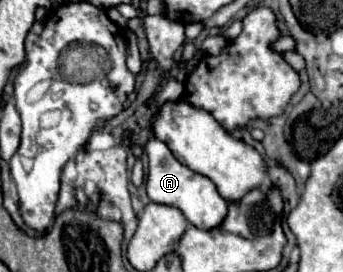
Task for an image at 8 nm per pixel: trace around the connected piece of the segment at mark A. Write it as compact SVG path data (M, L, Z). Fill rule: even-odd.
M152 137L145 143L145 153L149 157L149 177L147 177L147 195L153 203L159 205L171 205L181 209L185 219L195 225L197 229L211 231L223 225L227 217L227 201L221 201L221 195L217 193L217 187L207 177L201 177L199 173L193 173L191 169L185 169L171 153L169 147Z

